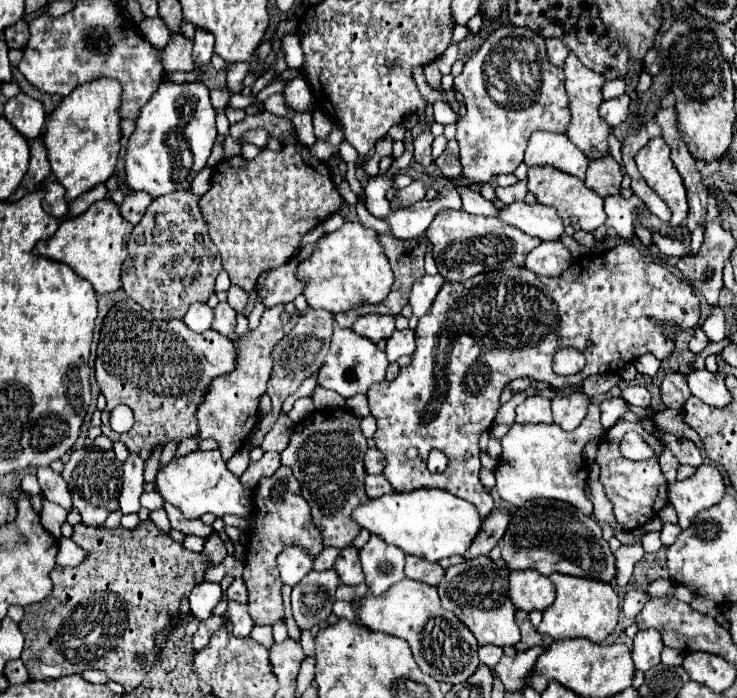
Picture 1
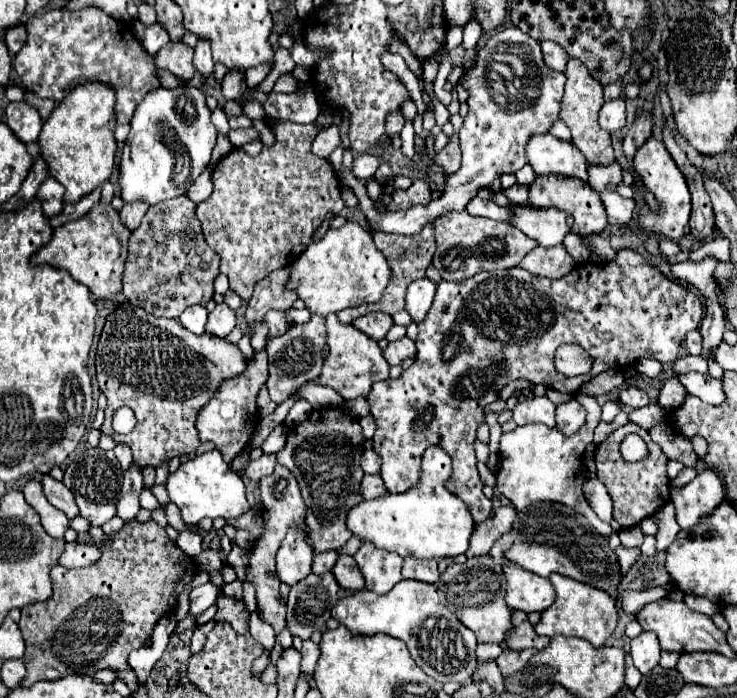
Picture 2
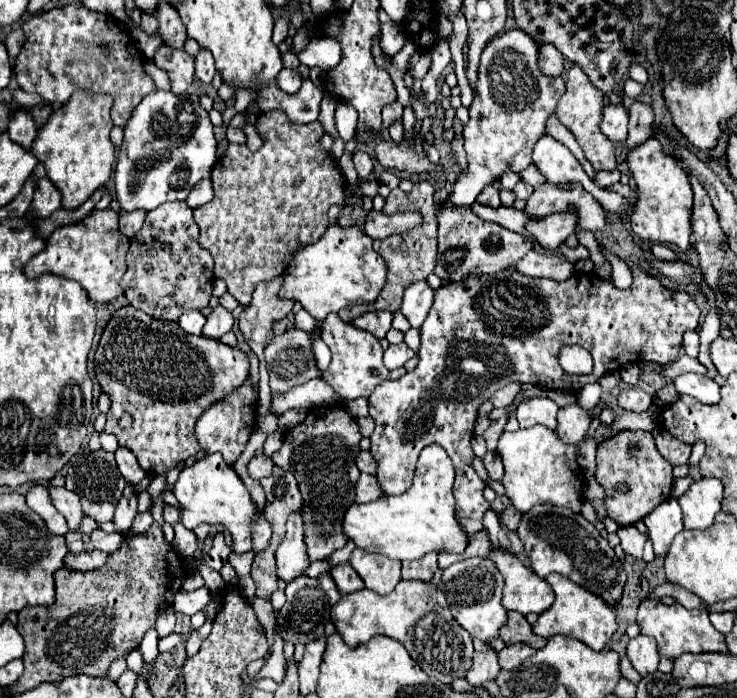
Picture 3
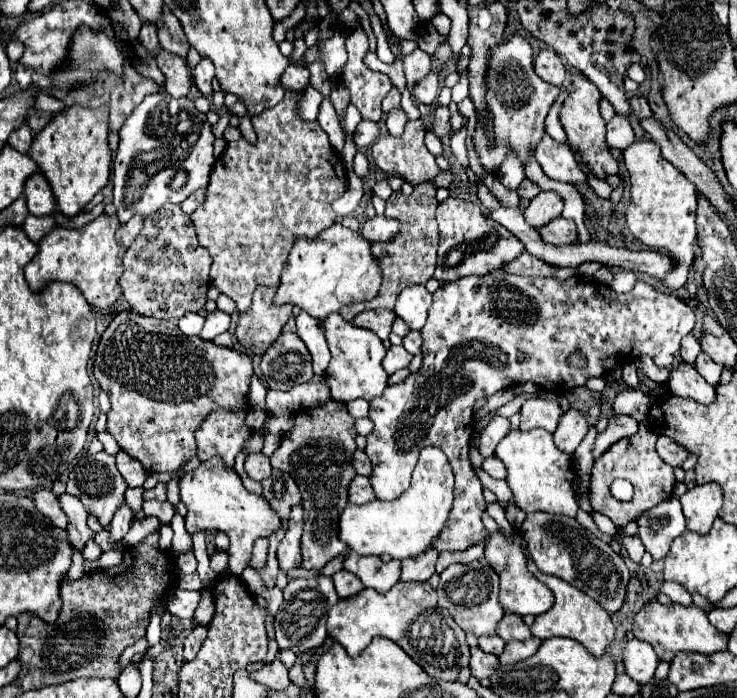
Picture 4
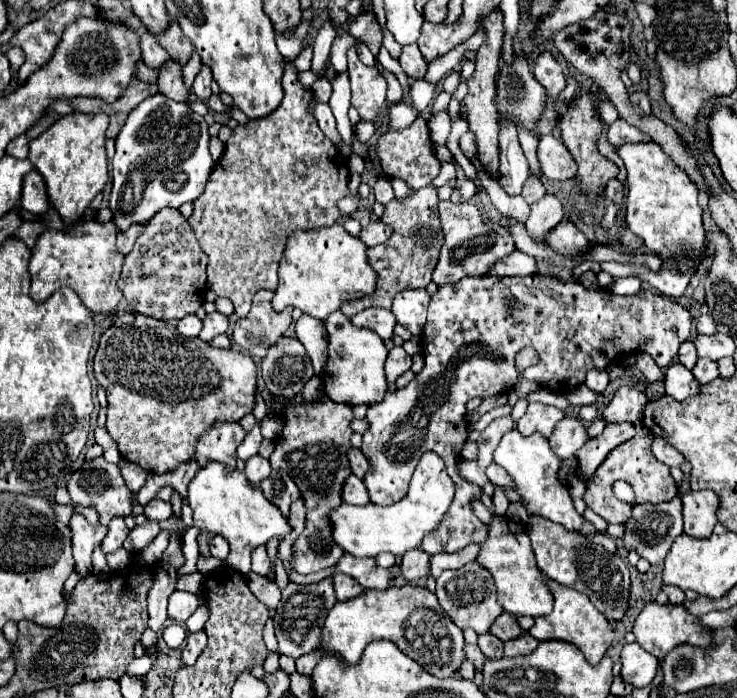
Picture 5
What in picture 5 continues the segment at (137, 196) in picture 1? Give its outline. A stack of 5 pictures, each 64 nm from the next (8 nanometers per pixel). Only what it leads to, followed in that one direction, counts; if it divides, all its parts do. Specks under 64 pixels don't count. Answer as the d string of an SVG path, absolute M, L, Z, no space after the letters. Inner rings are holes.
M130 224L130 228L126 232L118 232L118 238L116 238L116 244L118 244L118 252L122 254L128 254L134 246L134 240L142 234L144 230L144 224Z

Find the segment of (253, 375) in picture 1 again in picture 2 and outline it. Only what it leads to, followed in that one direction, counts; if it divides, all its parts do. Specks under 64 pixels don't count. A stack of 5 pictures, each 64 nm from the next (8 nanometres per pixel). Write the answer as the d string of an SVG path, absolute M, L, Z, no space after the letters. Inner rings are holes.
M272 310L264 316L264 324L268 326L268 338L280 336L286 332L286 314L280 310ZM266 348L254 350L254 356L246 362L246 370L242 374L234 376L232 380L224 380L220 384L220 388L214 392L214 396L210 398L210 402L198 412L198 422L196 422L198 438L202 442L212 440L228 464L232 462L232 458L236 454L240 454L244 450L244 446L250 442L252 434L258 428L260 416L258 416L256 398L258 398L260 388L266 384L266 380L268 380Z

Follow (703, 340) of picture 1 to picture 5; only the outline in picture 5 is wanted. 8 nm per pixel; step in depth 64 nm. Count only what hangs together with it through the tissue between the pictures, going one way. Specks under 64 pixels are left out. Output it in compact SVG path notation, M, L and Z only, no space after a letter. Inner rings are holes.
M686 340L686 342L682 342L682 346L680 346L680 350L678 350L678 360L680 360L680 364L684 364L686 368L694 368L694 364L696 364L696 346L694 346L694 342L692 340Z

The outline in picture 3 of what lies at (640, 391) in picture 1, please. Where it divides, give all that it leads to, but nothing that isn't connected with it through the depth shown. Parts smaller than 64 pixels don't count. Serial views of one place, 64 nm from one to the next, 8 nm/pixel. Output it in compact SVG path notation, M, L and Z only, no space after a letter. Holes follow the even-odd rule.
M622 390L618 396L618 406L622 406L624 410L632 410L632 412L644 412L648 410L648 406L652 404L652 398L644 392L644 390Z

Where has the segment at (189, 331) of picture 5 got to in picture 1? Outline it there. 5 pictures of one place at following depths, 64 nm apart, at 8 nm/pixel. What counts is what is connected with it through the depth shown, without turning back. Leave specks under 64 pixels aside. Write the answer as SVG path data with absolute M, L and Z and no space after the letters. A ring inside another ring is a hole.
M196 302L188 308L184 316L184 324L194 332L206 332L212 326L212 316L214 316L214 310L206 302Z

